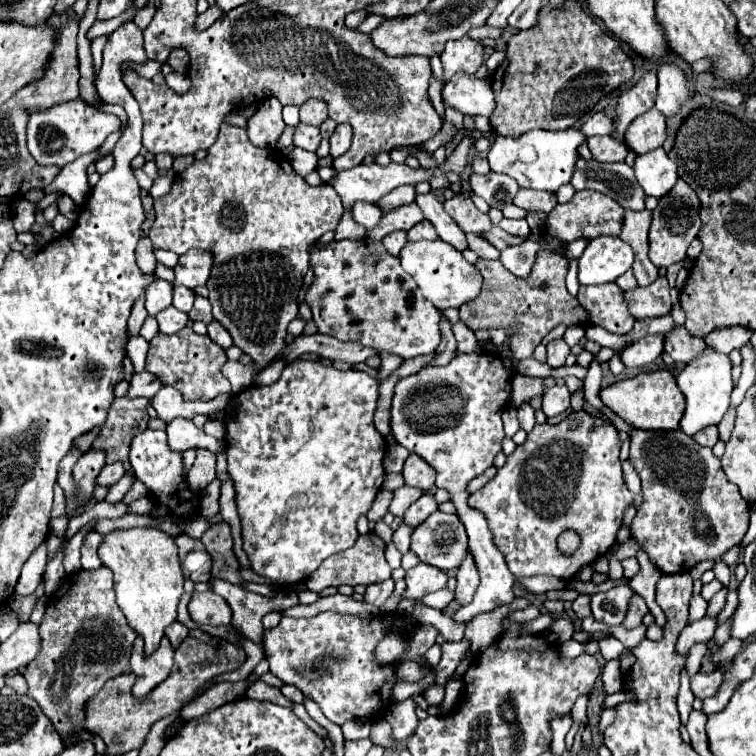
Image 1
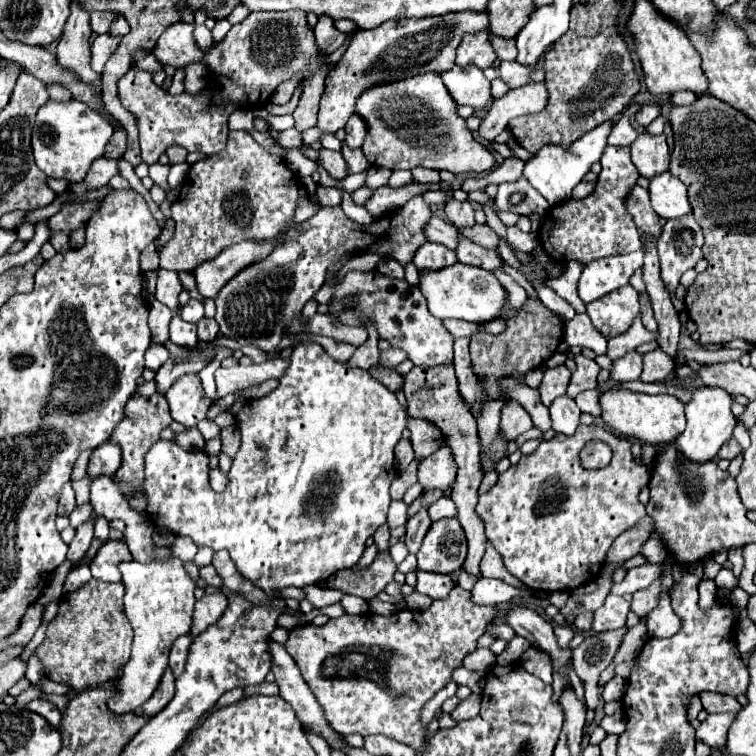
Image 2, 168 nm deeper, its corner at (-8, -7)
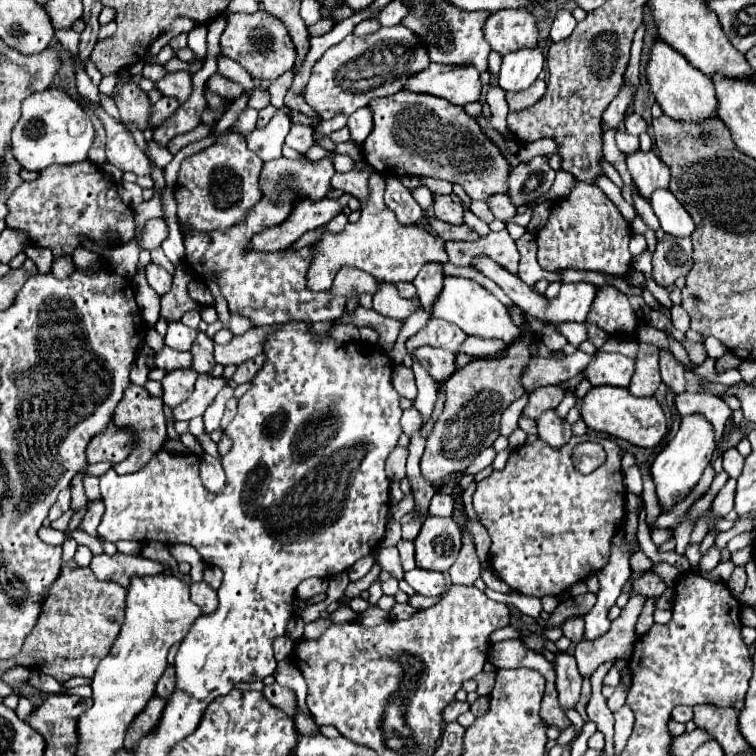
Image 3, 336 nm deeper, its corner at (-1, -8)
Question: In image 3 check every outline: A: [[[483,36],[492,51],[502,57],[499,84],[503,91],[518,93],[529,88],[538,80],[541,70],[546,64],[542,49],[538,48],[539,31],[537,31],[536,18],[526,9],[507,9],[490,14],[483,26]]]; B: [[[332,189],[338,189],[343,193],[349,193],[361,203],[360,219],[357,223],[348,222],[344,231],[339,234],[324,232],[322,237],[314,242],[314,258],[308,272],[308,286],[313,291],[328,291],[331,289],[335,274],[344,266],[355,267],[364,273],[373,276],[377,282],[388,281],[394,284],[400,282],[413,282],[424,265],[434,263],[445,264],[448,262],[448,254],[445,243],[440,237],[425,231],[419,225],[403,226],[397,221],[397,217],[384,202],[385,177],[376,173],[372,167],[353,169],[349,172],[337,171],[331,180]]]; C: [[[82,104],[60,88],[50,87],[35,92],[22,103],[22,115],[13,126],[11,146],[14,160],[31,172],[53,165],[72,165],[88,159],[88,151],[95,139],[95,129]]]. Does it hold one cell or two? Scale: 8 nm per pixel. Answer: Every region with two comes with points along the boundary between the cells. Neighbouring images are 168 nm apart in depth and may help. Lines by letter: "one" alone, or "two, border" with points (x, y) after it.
A: two, border (537, 48), (520, 48), (513, 52), (508, 52), (502, 58)
B: two, border (375, 173), (366, 183), (369, 188), (369, 194), (360, 201)
C: one

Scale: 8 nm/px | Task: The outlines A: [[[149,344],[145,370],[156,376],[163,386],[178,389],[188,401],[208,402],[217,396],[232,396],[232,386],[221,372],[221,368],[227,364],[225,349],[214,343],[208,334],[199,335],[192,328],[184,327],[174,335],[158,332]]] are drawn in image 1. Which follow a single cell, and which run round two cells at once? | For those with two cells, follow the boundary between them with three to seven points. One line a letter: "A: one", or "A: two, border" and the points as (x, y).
A: one

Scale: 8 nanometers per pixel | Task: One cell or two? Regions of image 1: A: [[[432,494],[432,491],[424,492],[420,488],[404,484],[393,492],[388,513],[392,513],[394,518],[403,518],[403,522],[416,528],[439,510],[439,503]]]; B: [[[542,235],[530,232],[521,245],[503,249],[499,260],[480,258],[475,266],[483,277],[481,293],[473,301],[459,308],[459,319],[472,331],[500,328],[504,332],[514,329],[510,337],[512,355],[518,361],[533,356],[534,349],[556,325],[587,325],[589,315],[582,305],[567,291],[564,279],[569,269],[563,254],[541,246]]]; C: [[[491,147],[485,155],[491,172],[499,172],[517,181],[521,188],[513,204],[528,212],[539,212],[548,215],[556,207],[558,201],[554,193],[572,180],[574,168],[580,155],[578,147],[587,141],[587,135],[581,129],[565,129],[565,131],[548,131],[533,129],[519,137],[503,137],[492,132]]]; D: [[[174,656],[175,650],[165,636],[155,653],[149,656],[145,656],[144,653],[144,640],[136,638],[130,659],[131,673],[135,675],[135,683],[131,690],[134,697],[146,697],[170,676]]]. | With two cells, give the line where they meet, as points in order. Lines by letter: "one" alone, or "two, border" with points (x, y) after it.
A: two, border (424, 493), (405, 511), (403, 517)
B: two, border (541, 246), (535, 254), (531, 271), (524, 278), (512, 273), (499, 260)
C: two, border (521, 187), (537, 189), (553, 191)
D: one

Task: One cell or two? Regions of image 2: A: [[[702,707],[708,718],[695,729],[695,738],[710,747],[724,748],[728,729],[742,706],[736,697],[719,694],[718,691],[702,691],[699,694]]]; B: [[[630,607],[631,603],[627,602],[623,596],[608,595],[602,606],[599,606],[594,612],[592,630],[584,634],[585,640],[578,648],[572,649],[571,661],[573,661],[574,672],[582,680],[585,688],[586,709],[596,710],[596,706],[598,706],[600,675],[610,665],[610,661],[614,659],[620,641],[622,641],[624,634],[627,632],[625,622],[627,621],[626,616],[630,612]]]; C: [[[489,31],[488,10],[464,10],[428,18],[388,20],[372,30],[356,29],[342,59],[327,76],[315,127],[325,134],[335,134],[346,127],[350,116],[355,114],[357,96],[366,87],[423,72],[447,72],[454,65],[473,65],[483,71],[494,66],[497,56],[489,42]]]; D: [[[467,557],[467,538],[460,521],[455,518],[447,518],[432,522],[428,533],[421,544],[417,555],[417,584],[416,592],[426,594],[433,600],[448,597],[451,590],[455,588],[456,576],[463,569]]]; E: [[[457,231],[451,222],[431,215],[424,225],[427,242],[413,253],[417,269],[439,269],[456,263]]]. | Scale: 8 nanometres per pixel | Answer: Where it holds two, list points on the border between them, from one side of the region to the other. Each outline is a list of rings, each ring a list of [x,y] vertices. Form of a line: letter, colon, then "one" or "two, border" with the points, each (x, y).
A: two, border (737, 712), (722, 712), (708, 713)
B: two, border (624, 627), (600, 632), (592, 630)
C: two, border (488, 31), (468, 32), (459, 41), (455, 53), (455, 64)
D: two, border (417, 569), (435, 572), (453, 576)
E: two, border (427, 241), (443, 243), (454, 251)

